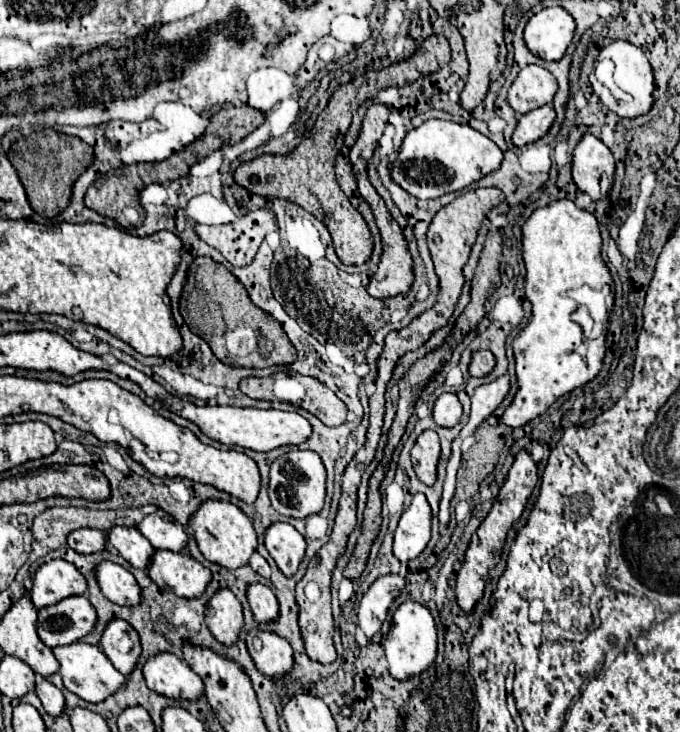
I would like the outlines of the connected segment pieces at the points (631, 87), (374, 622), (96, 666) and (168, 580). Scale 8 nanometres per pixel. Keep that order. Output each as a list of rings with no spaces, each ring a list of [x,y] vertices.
[[[616,40],[610,46],[602,48],[596,61],[594,75],[598,81],[598,84],[591,84],[594,93],[618,116],[636,118],[650,110],[654,76],[646,54],[638,46],[626,40]]]
[[[386,574],[372,582],[366,594],[360,600],[358,608],[358,626],[364,634],[376,634],[386,620],[388,608],[394,598],[402,592],[404,578],[398,574]]]
[[[78,640],[78,642],[66,644],[66,646],[56,646],[56,648],[52,648],[52,652],[54,652],[56,660],[60,662],[58,672],[62,676],[64,686],[86,702],[102,702],[106,696],[110,696],[112,692],[116,692],[118,688],[124,686],[126,678],[112,666],[112,662],[106,658],[106,654],[94,644]]]
[[[156,550],[150,558],[148,576],[160,588],[182,598],[196,598],[210,582],[210,570],[186,554]]]

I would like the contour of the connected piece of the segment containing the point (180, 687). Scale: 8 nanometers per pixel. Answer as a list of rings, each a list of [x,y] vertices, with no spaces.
[[[170,652],[154,654],[142,668],[146,686],[168,698],[198,700],[204,692],[202,678],[178,656]]]

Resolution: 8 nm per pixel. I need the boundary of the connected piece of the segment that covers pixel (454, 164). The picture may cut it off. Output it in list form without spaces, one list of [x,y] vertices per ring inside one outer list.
[[[432,118],[404,136],[396,160],[390,162],[390,176],[414,198],[440,198],[478,182],[488,172],[498,170],[500,162],[502,150],[478,130],[458,122]]]

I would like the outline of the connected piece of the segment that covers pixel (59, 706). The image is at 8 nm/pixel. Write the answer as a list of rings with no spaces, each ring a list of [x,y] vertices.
[[[38,678],[36,682],[36,694],[44,706],[44,710],[50,716],[60,716],[64,710],[64,694],[46,678]]]

